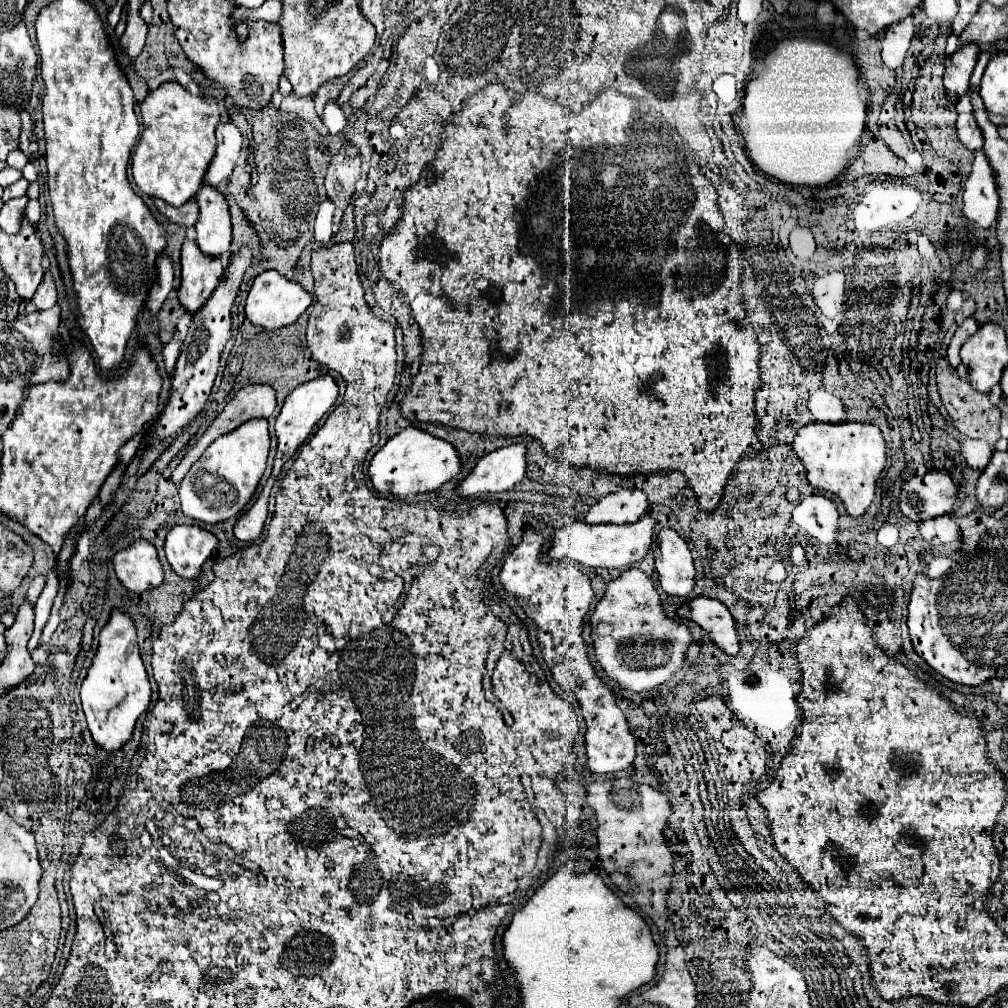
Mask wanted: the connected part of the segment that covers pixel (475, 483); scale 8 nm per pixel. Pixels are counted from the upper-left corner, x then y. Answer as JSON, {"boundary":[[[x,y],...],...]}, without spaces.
{"boundary":[[[511,444],[485,454],[455,488],[461,498],[513,490],[525,478],[525,444]]]}

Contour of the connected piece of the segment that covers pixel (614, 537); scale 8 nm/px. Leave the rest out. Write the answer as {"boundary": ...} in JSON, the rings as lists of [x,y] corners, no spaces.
{"boundary":[[[649,514],[643,516],[643,520],[637,520],[635,524],[627,524],[627,526],[617,526],[617,524],[591,526],[591,524],[575,520],[569,526],[559,528],[555,532],[555,538],[553,538],[553,544],[547,552],[547,556],[551,560],[561,560],[561,562],[565,562],[565,558],[569,558],[583,566],[625,568],[625,566],[631,566],[631,564],[643,560],[643,556],[649,550],[651,538],[653,538],[653,526],[655,526],[655,520]]]}

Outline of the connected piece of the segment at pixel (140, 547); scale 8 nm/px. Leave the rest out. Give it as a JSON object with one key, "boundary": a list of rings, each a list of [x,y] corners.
{"boundary":[[[135,540],[129,548],[117,552],[113,568],[129,592],[143,594],[163,582],[163,568],[157,558],[157,550],[147,540]]]}

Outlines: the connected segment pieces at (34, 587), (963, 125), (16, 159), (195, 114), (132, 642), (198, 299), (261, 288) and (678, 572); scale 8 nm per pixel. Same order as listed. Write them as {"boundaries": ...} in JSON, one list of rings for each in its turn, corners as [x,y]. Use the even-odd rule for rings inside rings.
{"boundaries":[[[[36,576],[30,586],[29,589],[27,591],[27,598],[29,599],[29,601],[31,602],[31,606],[35,606],[35,603],[39,597],[39,595],[41,594],[44,586],[45,586],[45,579],[43,576]]],[[[959,114],[957,118],[957,130],[959,130],[959,140],[971,150],[977,152],[983,148],[983,134],[971,114]]],[[[17,148],[17,150],[13,150],[9,156],[7,156],[7,164],[11,166],[11,168],[17,168],[17,170],[23,170],[23,166],[29,162],[29,158]]],[[[165,82],[155,92],[147,94],[141,104],[141,114],[143,132],[131,160],[133,180],[143,194],[161,198],[171,206],[181,206],[197,194],[215,158],[215,126],[219,124],[217,104],[209,98],[193,96],[177,82]]],[[[113,612],[101,630],[97,654],[81,686],[81,702],[95,746],[105,752],[119,752],[131,740],[137,718],[149,708],[151,686],[139,656],[137,630],[133,620],[123,612]]],[[[187,238],[181,250],[181,266],[181,286],[177,296],[181,308],[193,316],[219,286],[223,264],[221,258],[211,258],[199,252],[199,246]]],[[[267,270],[255,278],[255,282],[247,294],[245,316],[255,326],[261,326],[267,330],[277,330],[277,328],[293,324],[309,308],[311,300],[313,300],[311,294],[303,286],[299,286],[293,280],[287,280],[285,276],[281,276],[275,270]]],[[[661,528],[655,548],[659,586],[669,596],[687,596],[695,584],[695,566],[685,540],[671,528]]]]}

